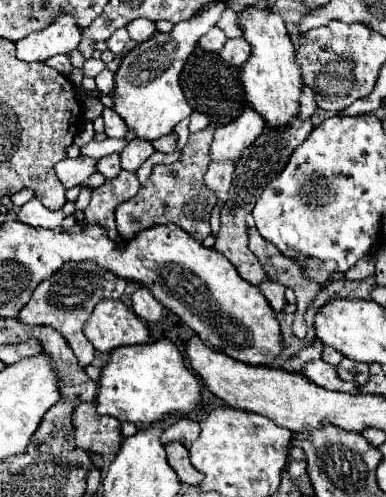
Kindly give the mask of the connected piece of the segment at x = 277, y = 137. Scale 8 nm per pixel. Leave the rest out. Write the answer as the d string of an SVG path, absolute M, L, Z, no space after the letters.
M294 115L292 121L288 125L282 127L266 127L262 131L262 135L250 145L246 147L244 155L238 159L236 163L236 171L232 177L232 185L228 191L228 201L220 213L220 231L216 233L216 243L214 249L218 253L222 253L224 257L228 257L228 261L236 267L236 271L240 273L242 279L260 285L264 281L270 281L270 277L266 275L266 271L262 269L262 265L258 263L256 255L250 251L248 247L248 225L246 225L246 215L252 211L256 199L260 197L260 193L264 191L264 187L270 185L270 181L284 171L292 151L306 141L306 137L310 135L310 131L314 129L310 119L302 119L300 115Z

